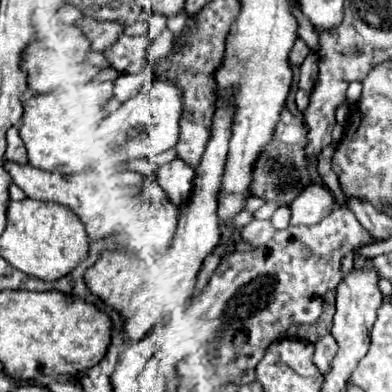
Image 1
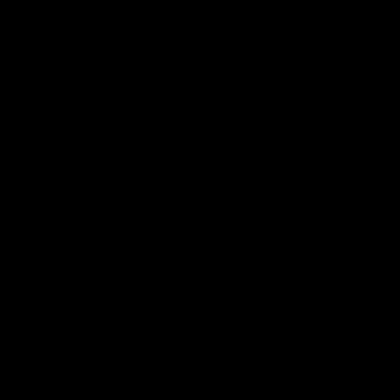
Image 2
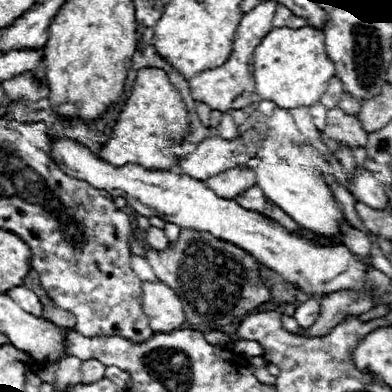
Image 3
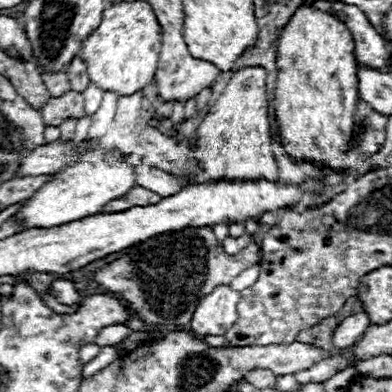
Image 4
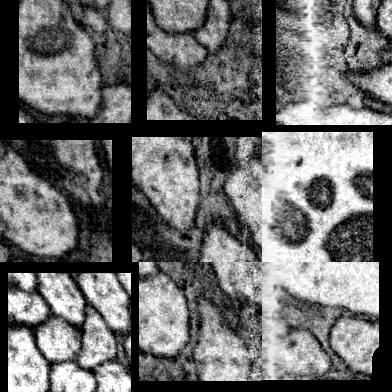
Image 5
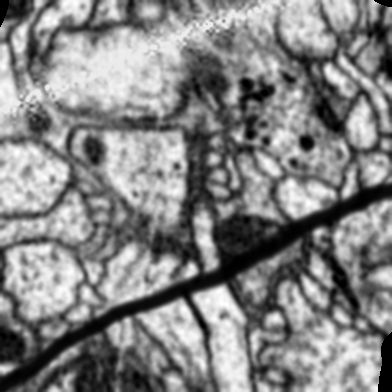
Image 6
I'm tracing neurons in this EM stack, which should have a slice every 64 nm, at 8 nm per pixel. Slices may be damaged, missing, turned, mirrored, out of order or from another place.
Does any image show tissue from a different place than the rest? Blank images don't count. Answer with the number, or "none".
5

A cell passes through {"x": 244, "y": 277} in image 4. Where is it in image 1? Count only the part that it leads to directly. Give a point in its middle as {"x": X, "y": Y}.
{"x": 281, "y": 219}

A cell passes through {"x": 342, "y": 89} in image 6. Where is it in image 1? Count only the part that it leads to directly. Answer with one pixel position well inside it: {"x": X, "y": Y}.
{"x": 326, "y": 346}

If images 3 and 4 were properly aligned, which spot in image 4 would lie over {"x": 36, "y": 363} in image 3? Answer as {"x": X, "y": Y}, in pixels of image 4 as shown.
{"x": 334, "y": 388}

